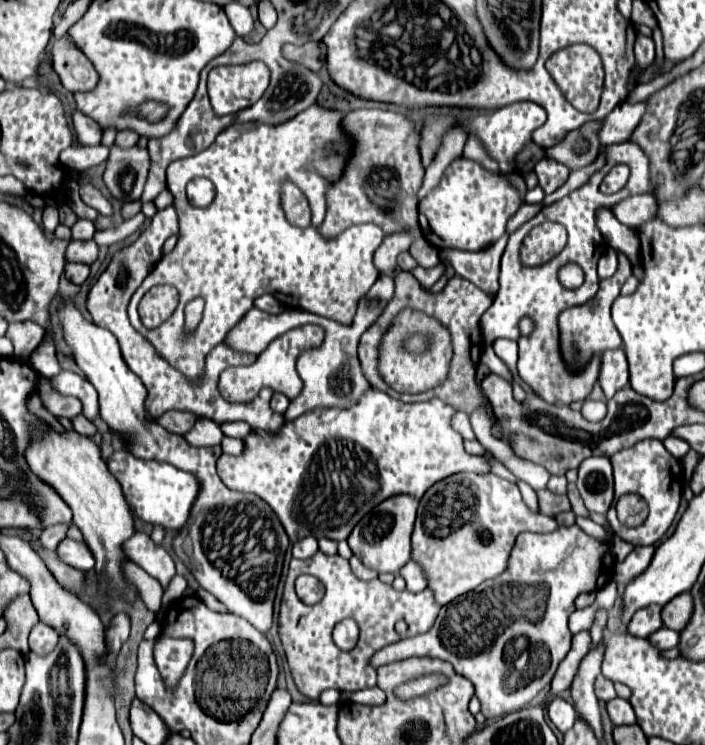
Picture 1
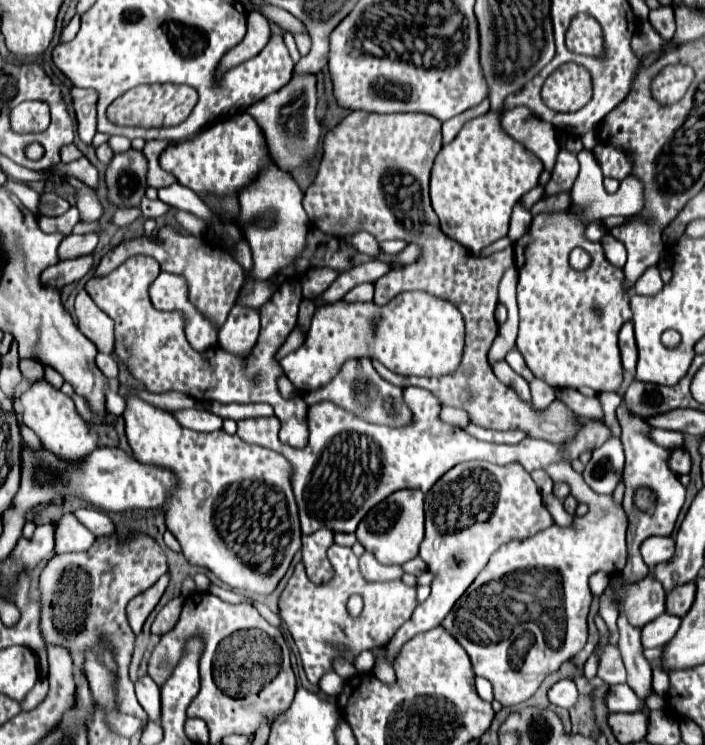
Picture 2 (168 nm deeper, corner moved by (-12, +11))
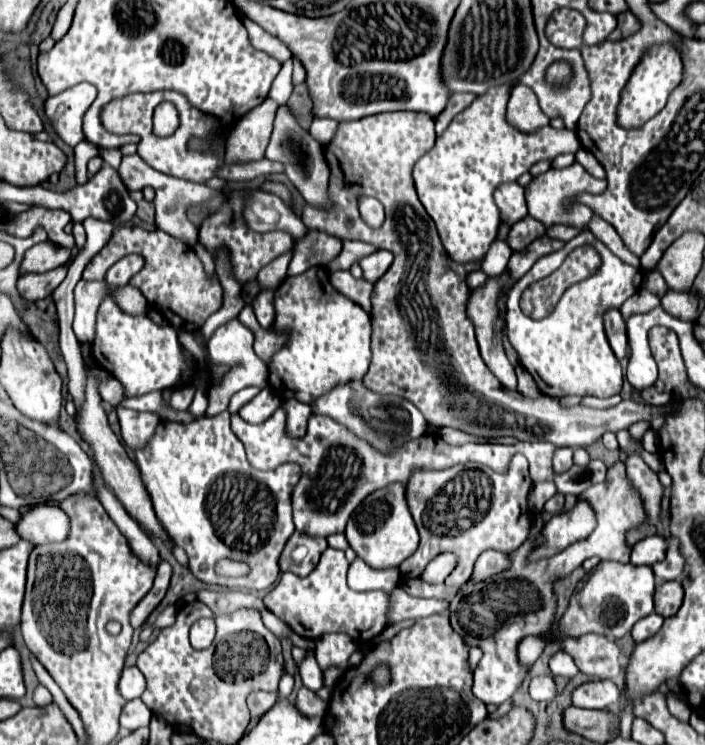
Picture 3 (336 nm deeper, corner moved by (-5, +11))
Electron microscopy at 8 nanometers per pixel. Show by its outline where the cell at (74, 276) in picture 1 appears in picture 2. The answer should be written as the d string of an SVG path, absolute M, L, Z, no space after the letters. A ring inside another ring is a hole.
M78 256L72 260L60 260L58 264L54 264L52 268L48 268L42 274L42 280L48 284L58 284L58 286L66 286L70 282L78 282L82 280L94 266L94 258L92 256Z

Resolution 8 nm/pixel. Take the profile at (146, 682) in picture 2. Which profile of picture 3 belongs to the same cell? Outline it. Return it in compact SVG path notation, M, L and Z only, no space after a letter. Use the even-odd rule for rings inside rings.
M131 666L131 668L123 668L121 672L121 680L119 680L119 690L121 690L121 696L125 700L133 700L133 698L139 698L145 690L145 678L143 674L139 672L137 666Z

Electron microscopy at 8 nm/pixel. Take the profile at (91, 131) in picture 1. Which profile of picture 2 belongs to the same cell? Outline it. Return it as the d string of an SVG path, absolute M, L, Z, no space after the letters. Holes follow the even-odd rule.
M72 88L72 100L78 120L78 136L82 142L92 144L92 138L96 136L96 92L84 90L84 88Z

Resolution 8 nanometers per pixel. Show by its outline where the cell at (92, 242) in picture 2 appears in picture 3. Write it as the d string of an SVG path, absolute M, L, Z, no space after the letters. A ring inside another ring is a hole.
M41 242L33 246L29 252L25 252L21 262L21 274L25 272L49 272L61 264L65 264L71 258L71 250L57 248L53 242Z

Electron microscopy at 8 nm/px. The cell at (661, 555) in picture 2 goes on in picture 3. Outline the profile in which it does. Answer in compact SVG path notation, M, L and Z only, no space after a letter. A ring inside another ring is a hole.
M647 536L645 540L639 540L633 546L631 562L635 566L643 566L643 564L653 566L655 562L661 562L665 558L665 552L667 552L665 538L661 538L661 536Z

